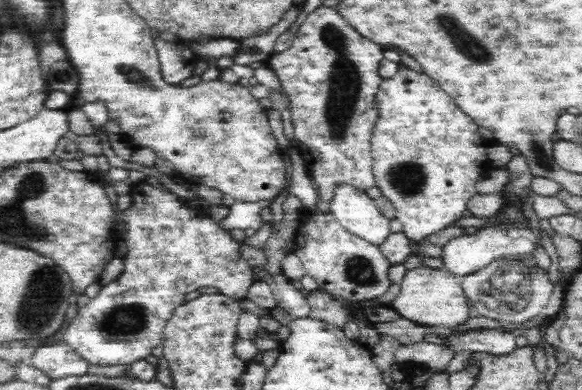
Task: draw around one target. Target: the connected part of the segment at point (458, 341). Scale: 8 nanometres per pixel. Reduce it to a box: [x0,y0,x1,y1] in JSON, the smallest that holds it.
[449,328,516,356]

